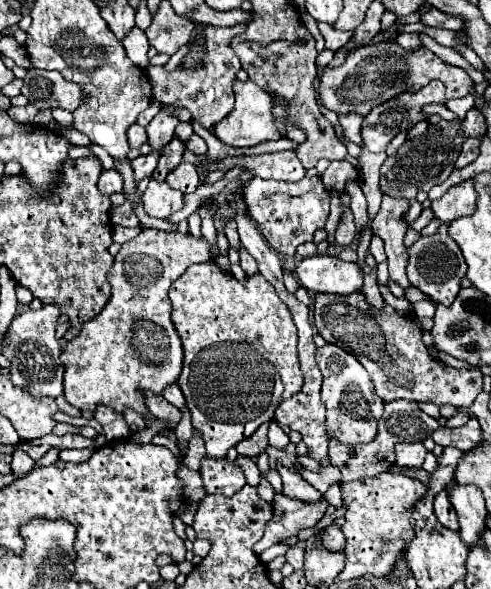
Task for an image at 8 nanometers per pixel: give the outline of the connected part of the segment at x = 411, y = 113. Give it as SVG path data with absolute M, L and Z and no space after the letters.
M431 81L431 85L425 85L421 89L421 93L403 93L403 97L397 97L395 101L387 101L387 105L379 105L375 107L363 121L363 129L361 129L361 137L363 137L363 145L373 151L373 153L379 153L379 151L385 151L385 147L389 145L389 141L399 133L399 131L405 131L409 127L413 127L417 121L423 121L427 119L423 113L421 113L421 107L427 105L427 103L445 103L445 87L441 81Z

